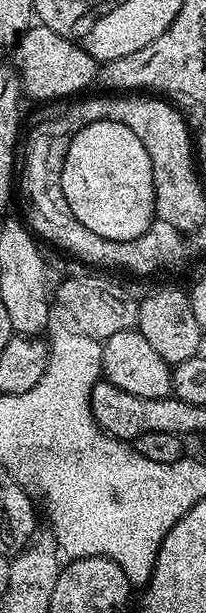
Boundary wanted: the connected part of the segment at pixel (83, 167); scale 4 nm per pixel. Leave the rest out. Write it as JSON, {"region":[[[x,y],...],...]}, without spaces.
{"region":[[[97,121],[76,131],[64,155],[62,190],[72,215],[104,239],[131,241],[144,235],[156,220],[152,159],[148,159],[144,143],[124,123]]]}

